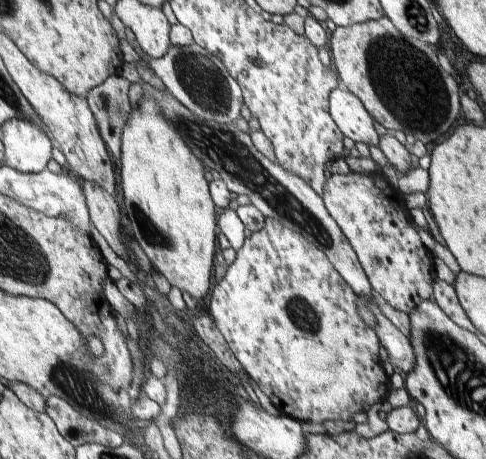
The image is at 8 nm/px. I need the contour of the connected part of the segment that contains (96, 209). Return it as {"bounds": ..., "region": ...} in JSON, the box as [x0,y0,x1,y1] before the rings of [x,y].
{"bounds":[79,179,126,260],"region":[[[79,179],[82,184],[91,222],[104,237],[115,254],[124,260],[126,242],[122,241],[120,230],[120,208],[113,196],[92,180]]]}

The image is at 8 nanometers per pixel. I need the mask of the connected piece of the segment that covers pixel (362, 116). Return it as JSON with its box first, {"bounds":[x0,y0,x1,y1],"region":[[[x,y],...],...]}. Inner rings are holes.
{"bounds":[328,85,379,147],"region":[[[341,85],[330,92],[328,108],[333,122],[343,136],[355,142],[378,147],[379,135],[374,128],[372,116],[364,108],[364,104]]]}

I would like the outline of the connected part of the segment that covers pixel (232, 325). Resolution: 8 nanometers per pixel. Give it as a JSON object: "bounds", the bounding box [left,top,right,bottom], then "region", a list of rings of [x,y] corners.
{"bounds":[210,218,390,423],"region":[[[265,218],[265,226],[262,230],[248,233],[242,248],[236,251],[236,258],[226,271],[225,276],[212,288],[210,300],[210,314],[216,327],[224,336],[238,362],[244,371],[252,378],[260,390],[272,401],[272,404],[281,413],[298,421],[323,423],[326,420],[350,421],[354,414],[366,413],[376,403],[383,403],[388,395],[390,382],[390,369],[380,359],[380,342],[375,330],[370,328],[360,316],[358,316],[357,295],[352,288],[336,272],[336,268],[330,264],[322,250],[318,250],[314,244],[310,244],[302,234],[291,230],[279,222],[278,218]]]}

